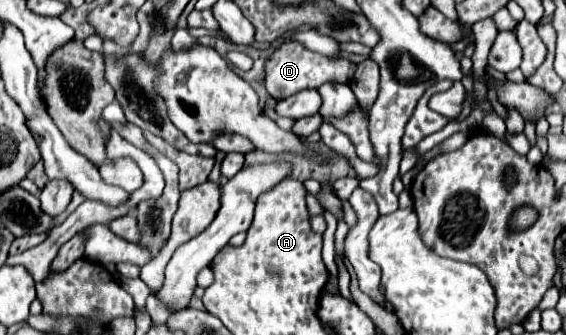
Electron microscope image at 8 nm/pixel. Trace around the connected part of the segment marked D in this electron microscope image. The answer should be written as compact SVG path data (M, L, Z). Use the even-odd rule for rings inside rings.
M290 42L282 44L266 62L266 90L274 100L282 100L296 92L318 88L324 82L348 82L354 78L354 70L356 66L348 60L332 60L328 56L306 50L296 42Z

